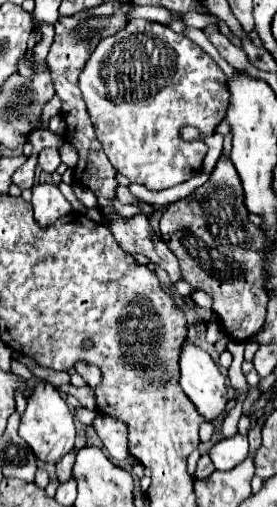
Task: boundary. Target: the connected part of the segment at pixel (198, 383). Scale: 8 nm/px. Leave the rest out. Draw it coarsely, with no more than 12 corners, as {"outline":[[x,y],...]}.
{"outline":[[184,343],[180,385],[204,421],[228,403],[226,377],[212,357]]}

